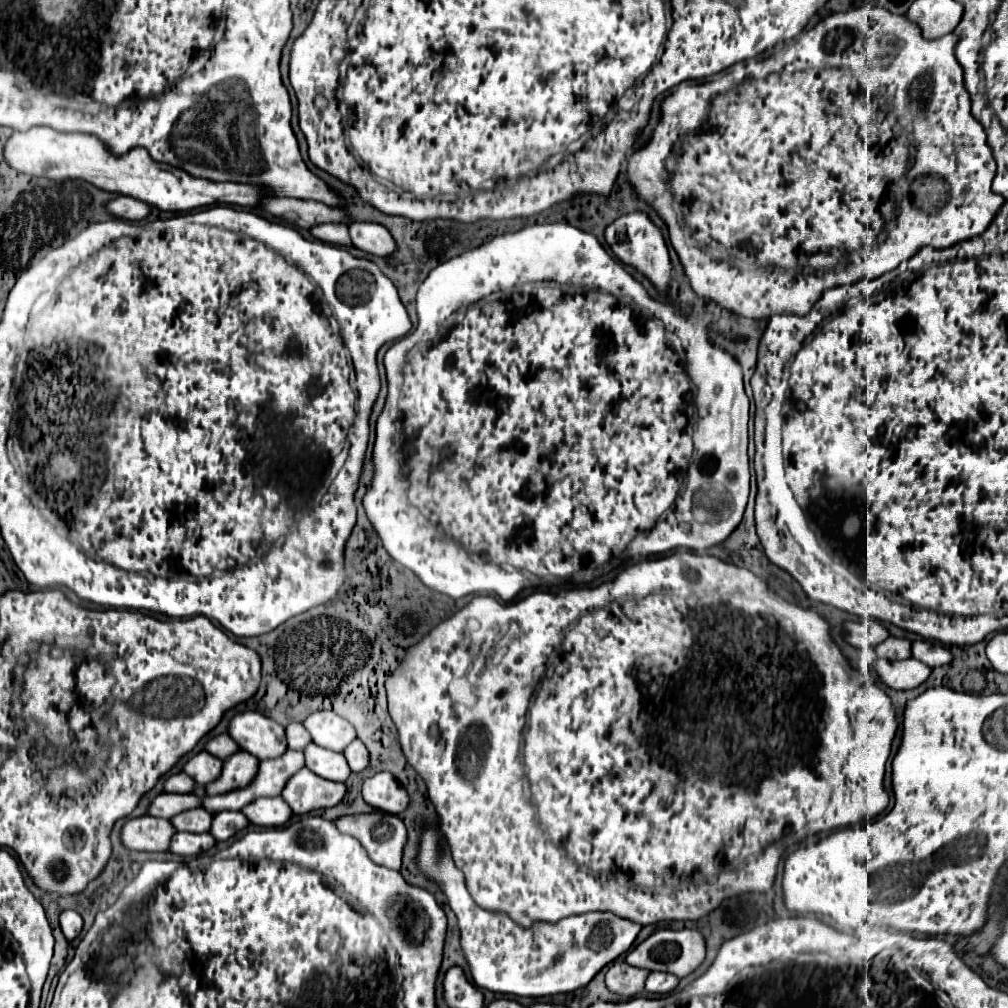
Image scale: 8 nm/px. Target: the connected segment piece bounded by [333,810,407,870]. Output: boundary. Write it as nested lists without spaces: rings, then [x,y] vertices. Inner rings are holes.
[[[375,810],[369,814],[351,814],[345,818],[335,818],[333,824],[343,834],[357,838],[375,864],[381,864],[391,870],[401,868],[401,852],[407,840],[407,830],[399,816],[391,818],[391,814]]]

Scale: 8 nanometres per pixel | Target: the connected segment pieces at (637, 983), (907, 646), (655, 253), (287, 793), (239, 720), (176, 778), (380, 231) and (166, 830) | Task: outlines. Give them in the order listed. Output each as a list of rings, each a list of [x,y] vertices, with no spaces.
[[[615,962],[605,974],[605,986],[623,998],[633,998],[643,990],[647,976],[649,972],[643,968],[629,966],[625,962]]]
[[[889,636],[885,642],[875,646],[875,652],[879,658],[887,660],[905,660],[911,656],[911,642],[905,638],[893,638]]]
[[[629,212],[619,216],[615,222],[611,222],[605,228],[605,240],[611,246],[613,254],[625,262],[635,266],[639,272],[643,272],[661,292],[667,290],[669,284],[669,274],[671,274],[671,264],[669,264],[669,252],[667,252],[667,244],[665,238],[661,234],[661,230],[651,222],[651,218],[645,212]]]
[[[301,768],[281,792],[281,798],[291,806],[295,814],[307,814],[311,810],[329,808],[341,802],[345,796],[345,784],[323,780],[307,768]]]
[[[253,710],[235,714],[229,720],[227,734],[237,742],[239,748],[259,760],[277,758],[287,750],[283,726]]]
[[[179,772],[179,774],[173,774],[173,776],[169,776],[169,778],[165,780],[163,790],[165,790],[165,792],[181,792],[181,794],[189,794],[189,792],[193,790],[193,786],[195,786],[195,782],[193,782],[187,774]]]
[[[349,222],[349,236],[351,244],[363,252],[369,252],[373,256],[387,256],[395,248],[395,242],[389,234],[389,230],[377,222]]]
[[[141,816],[127,820],[121,828],[121,844],[129,850],[139,852],[165,852],[169,848],[169,840],[175,834],[175,828],[169,820]]]

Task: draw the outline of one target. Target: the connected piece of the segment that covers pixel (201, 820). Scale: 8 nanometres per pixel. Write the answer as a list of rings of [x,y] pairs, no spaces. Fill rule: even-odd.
[[[197,808],[197,810],[185,810],[177,816],[173,816],[171,824],[183,832],[209,832],[211,818],[213,816],[207,810]]]

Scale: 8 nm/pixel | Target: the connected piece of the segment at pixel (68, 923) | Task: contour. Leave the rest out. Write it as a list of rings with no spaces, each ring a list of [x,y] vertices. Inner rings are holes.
[[[63,910],[61,916],[59,916],[59,920],[61,920],[61,930],[63,930],[63,934],[65,934],[65,938],[67,938],[69,942],[71,942],[71,940],[81,932],[81,928],[83,928],[83,920],[81,920],[79,912],[75,912],[75,910]]]

